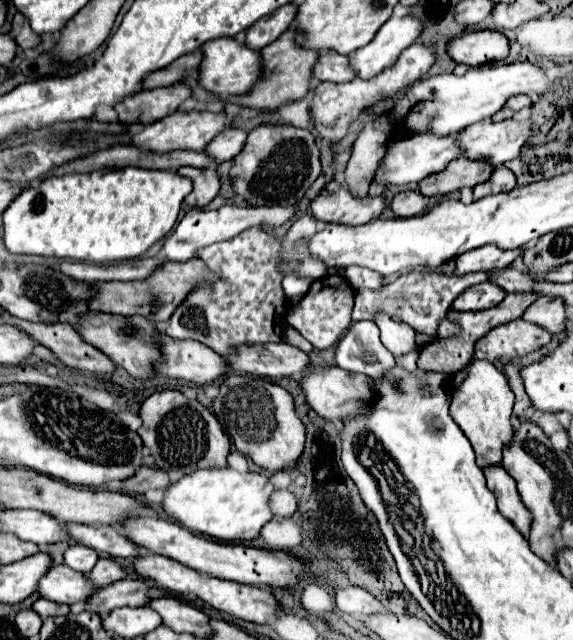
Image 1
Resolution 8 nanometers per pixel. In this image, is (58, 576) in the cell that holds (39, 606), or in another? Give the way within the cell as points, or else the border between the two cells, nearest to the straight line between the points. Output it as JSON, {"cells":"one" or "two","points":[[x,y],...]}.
{"cells":"two","points":[[36,596],[45,598],[46,600],[57,602],[58,604],[69,605]]}

